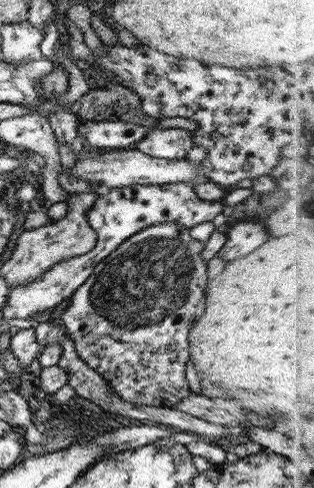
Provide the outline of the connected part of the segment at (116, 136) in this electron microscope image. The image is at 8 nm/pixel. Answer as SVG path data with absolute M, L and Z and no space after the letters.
M84 122L78 123L78 134L84 137L88 146L99 147L100 150L124 149L136 144L146 134L142 126L128 122Z

